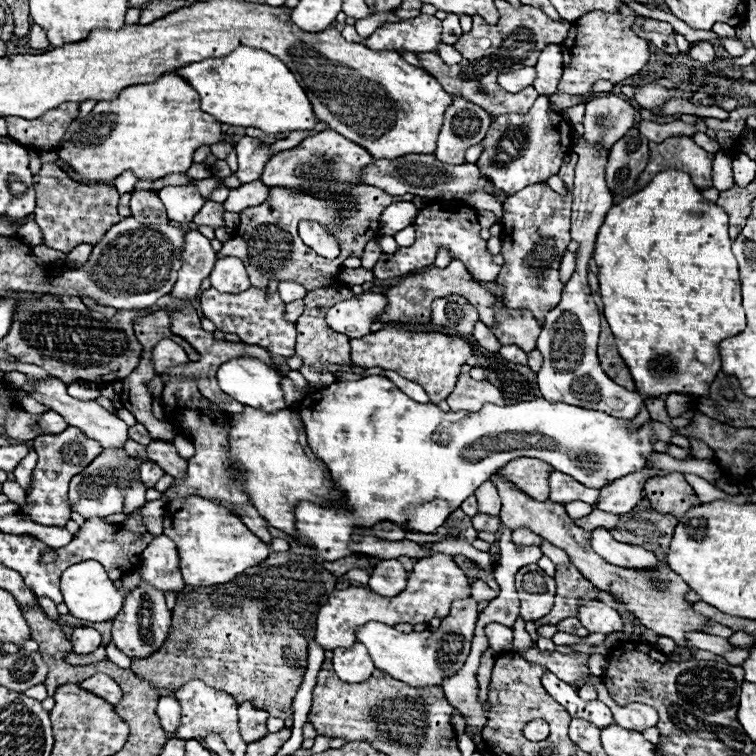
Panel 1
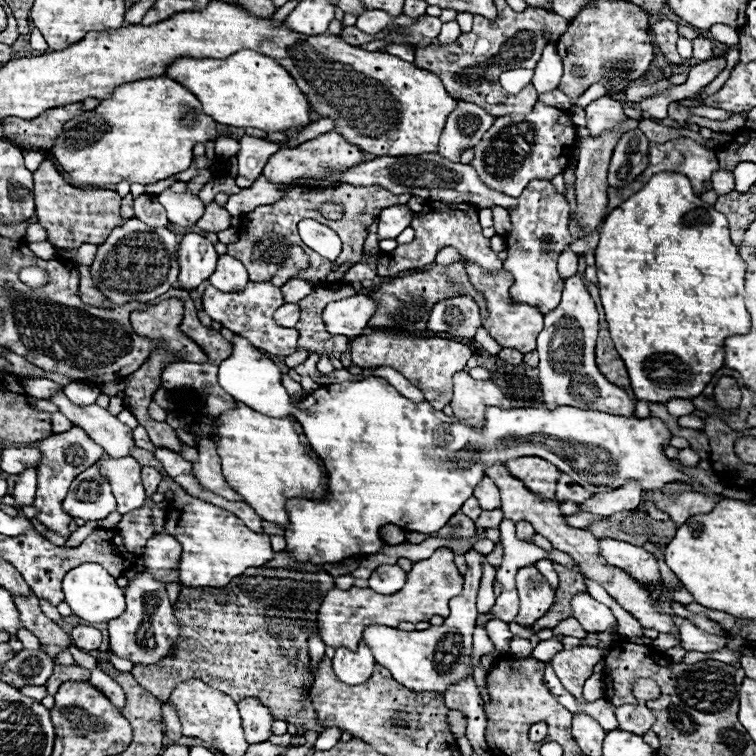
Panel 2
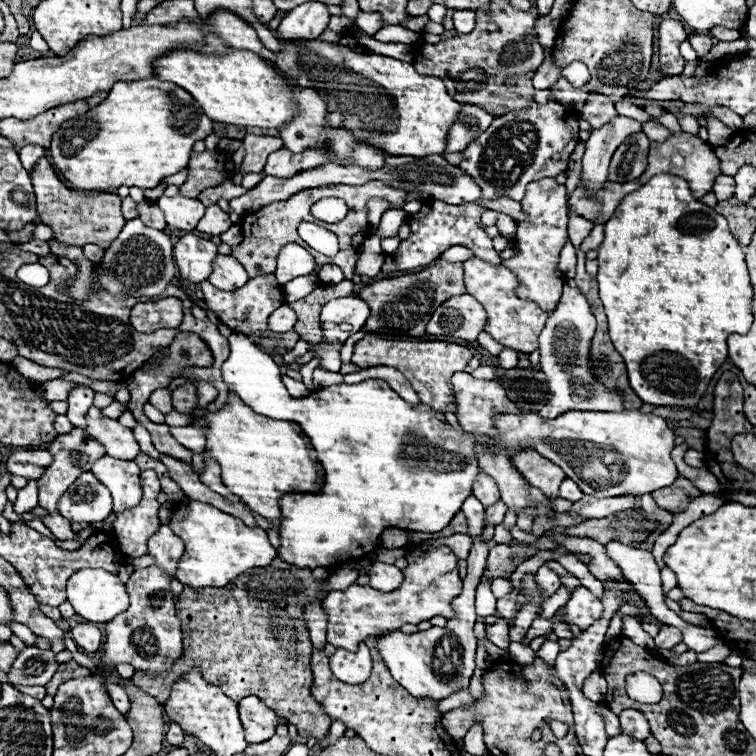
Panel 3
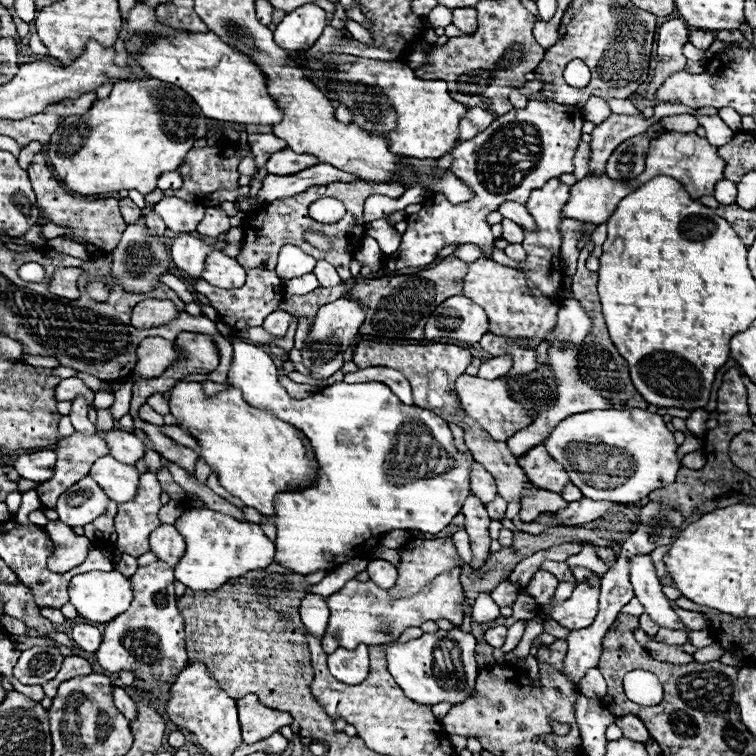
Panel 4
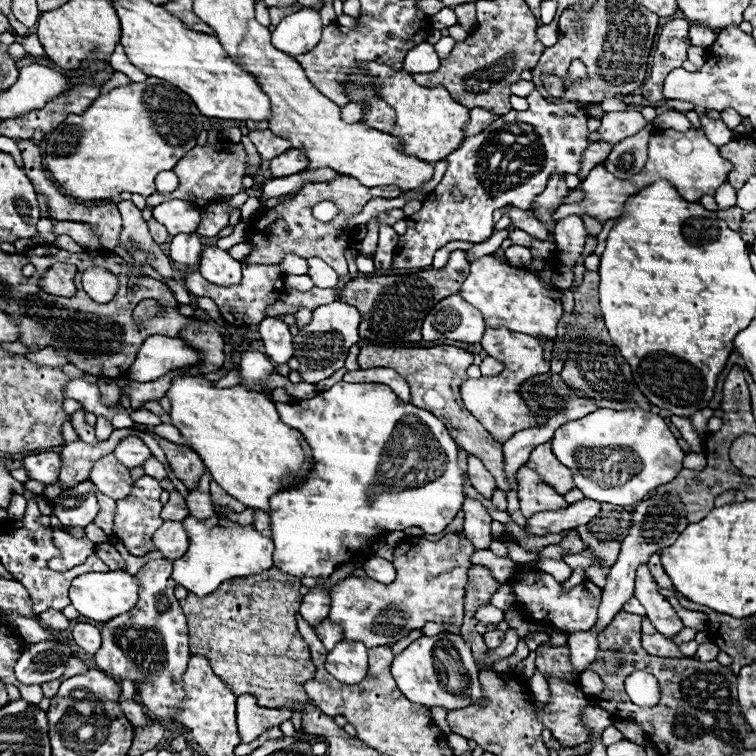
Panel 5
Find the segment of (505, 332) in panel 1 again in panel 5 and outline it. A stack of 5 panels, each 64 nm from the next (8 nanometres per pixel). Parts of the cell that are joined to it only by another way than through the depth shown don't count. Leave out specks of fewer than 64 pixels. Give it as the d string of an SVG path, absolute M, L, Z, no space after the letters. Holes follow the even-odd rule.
M484 256L470 264L470 274L460 288L460 296L474 304L488 326L506 326L510 332L528 334L534 338L556 338L556 324L562 316L560 292L546 288L532 272L500 264L494 256Z

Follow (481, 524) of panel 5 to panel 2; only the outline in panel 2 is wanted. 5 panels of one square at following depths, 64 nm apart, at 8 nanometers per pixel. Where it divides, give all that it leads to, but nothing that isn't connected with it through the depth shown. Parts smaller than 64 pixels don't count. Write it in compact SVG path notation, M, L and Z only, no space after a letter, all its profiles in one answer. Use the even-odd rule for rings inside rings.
M472 496L472 498L468 498L468 500L462 504L462 508L460 508L460 510L462 510L466 516L470 516L472 520L476 520L476 518L480 516L480 512L482 512L482 510L480 510L480 506L478 506L478 500L476 500L474 496ZM470 550L466 554L468 570L464 574L464 592L450 600L452 610L450 616L444 620L442 626L430 626L428 630L414 630L402 632L398 628L388 628L380 624L370 624L362 640L372 650L376 664L384 666L392 672L392 678L404 684L414 692L444 692L452 682L466 678L470 654L472 654L472 632L476 626L476 592L482 578L482 562L480 552Z

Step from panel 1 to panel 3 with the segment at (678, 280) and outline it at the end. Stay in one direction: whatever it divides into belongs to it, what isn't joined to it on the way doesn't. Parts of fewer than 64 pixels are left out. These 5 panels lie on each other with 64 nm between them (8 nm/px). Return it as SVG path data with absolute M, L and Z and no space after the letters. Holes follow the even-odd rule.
M656 174L650 178L650 182L646 182L640 190L628 194L620 206L616 208L614 216L604 224L604 240L598 248L598 286L600 286L600 300L604 304L606 316L608 316L608 330L610 330L610 338L616 346L616 350L622 354L626 368L628 368L628 376L630 376L630 386L634 388L634 392L640 396L642 402L646 404L654 404L654 406L696 406L698 400L704 396L714 372L726 362L728 358L728 348L726 348L726 338L730 334L746 334L752 326L752 308L750 308L750 300L752 300L752 286L750 286L750 276L746 270L746 262L744 262L744 250L742 246L734 240L728 222L724 216L716 214L714 208L706 206L704 202L696 200L688 188L688 182L680 176L674 174Z

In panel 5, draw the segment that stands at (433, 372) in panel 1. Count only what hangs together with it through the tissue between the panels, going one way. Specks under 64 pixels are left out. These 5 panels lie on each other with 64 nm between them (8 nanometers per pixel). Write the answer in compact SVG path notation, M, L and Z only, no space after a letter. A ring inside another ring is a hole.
M364 344L358 354L358 364L366 368L394 368L408 384L412 394L412 404L430 410L440 420L456 420L464 410L460 398L460 384L466 380L466 368L472 364L472 354L456 346L432 346L432 348L384 348L374 344Z

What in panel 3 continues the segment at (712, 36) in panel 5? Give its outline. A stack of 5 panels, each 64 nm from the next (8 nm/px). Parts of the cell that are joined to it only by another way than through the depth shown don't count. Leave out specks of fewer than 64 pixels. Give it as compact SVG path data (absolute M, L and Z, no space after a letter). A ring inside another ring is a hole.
M694 34L694 36L690 36L688 38L688 42L692 44L692 48L696 50L696 54L698 54L698 58L702 58L702 56L706 56L708 52L710 52L710 48L712 48L712 38L710 36L706 36L706 34Z

